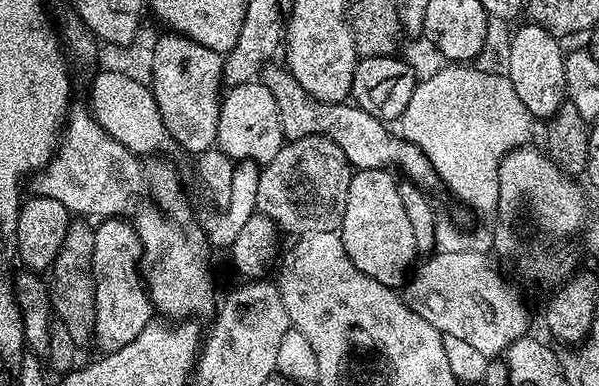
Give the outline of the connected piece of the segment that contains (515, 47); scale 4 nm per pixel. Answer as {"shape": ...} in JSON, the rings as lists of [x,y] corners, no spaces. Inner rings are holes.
{"shape":[[[524,25],[513,35],[509,43],[509,68],[507,74],[511,85],[515,85],[515,93],[519,93],[519,101],[527,105],[530,115],[537,121],[552,119],[559,108],[566,102],[565,94],[565,57],[561,51],[562,44],[551,33],[542,27]]]}

